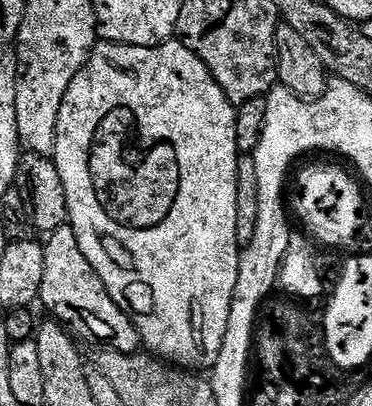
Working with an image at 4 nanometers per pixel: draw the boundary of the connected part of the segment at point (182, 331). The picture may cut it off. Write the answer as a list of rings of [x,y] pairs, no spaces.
[[[171,39],[163,45],[117,45],[115,41],[102,41],[94,46],[86,66],[76,75],[76,79],[72,79],[60,105],[57,120],[56,147],[52,160],[64,184],[69,213],[67,220],[80,244],[80,251],[84,251],[84,259],[96,267],[96,275],[104,279],[110,290],[123,289],[120,304],[132,319],[141,344],[153,356],[186,371],[210,371],[214,368],[221,343],[224,342],[232,295],[236,289],[240,252],[236,235],[236,175],[240,156],[236,147],[237,114],[236,106],[228,99],[228,95],[224,95],[206,64],[195,53],[188,51],[181,41]]]

